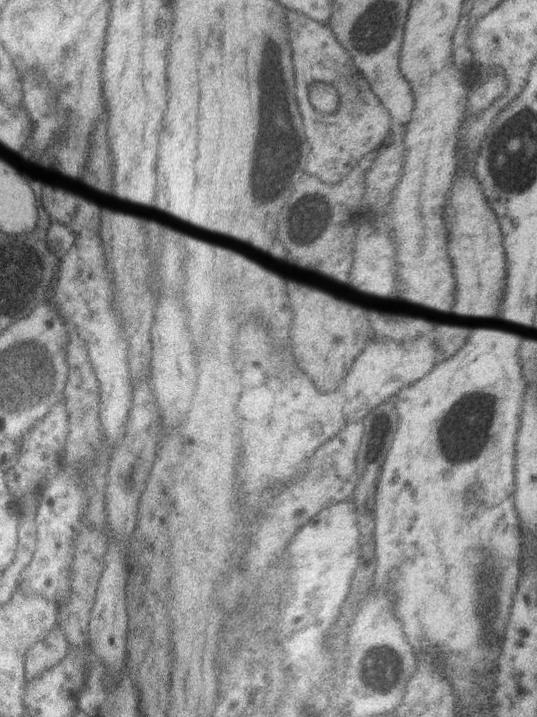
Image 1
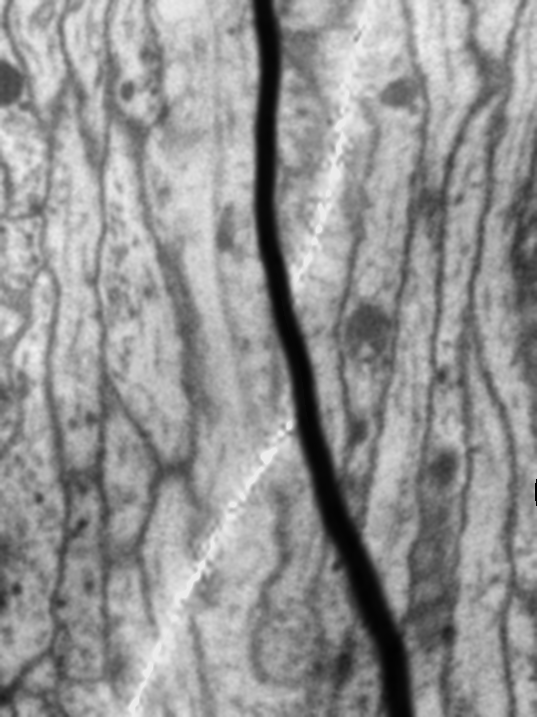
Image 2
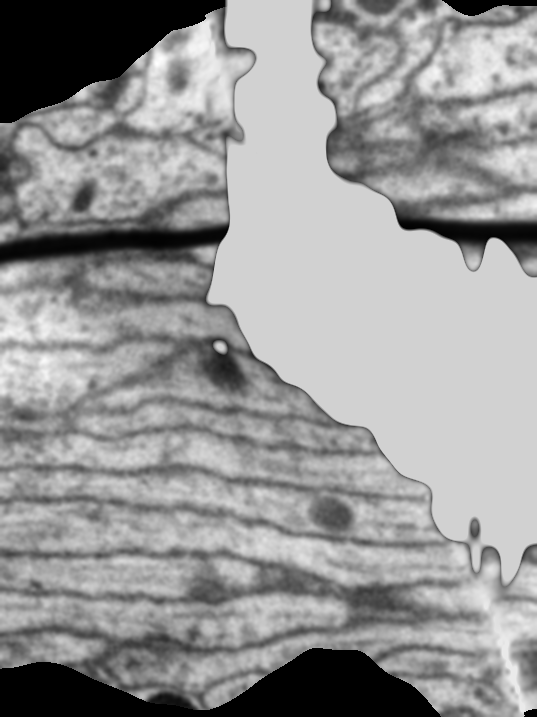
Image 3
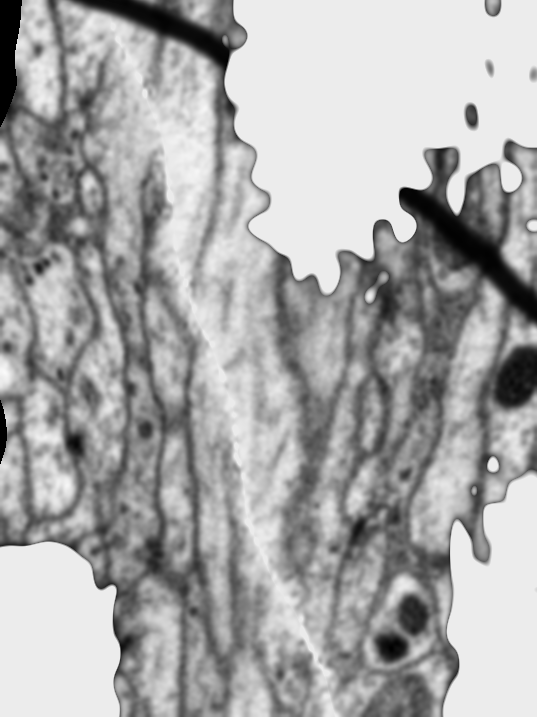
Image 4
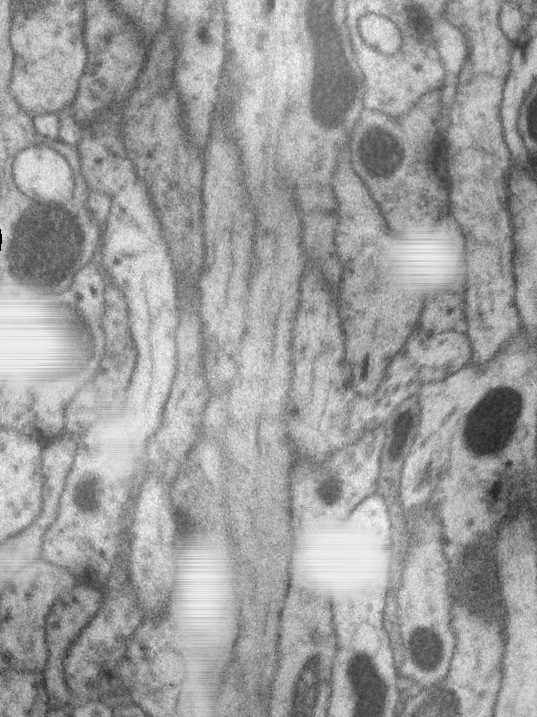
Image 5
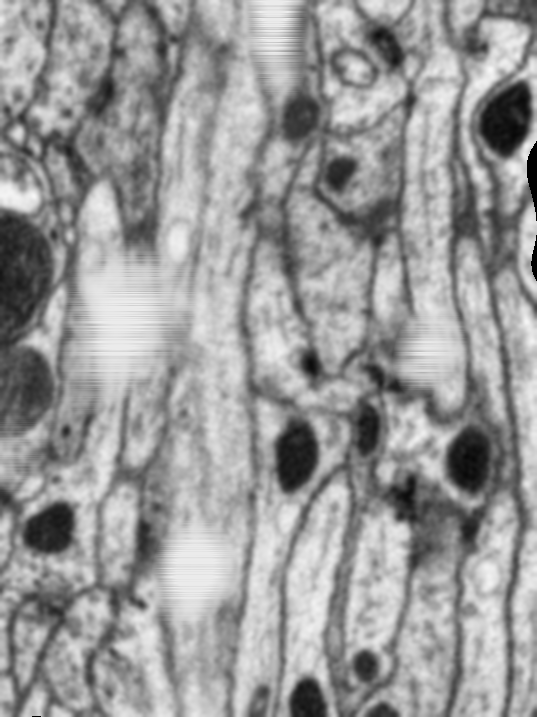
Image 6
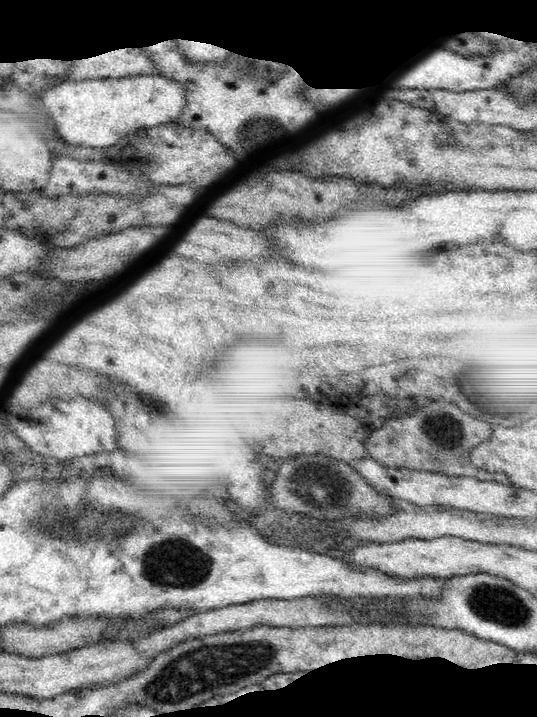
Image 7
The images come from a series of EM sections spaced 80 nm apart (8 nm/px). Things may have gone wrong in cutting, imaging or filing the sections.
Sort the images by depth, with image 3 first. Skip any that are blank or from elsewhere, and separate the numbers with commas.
3, 2, 4, 7, 1, 5, 6

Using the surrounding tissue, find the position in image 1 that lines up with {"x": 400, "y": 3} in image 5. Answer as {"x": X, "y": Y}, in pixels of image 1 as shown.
{"x": 346, "y": 69}

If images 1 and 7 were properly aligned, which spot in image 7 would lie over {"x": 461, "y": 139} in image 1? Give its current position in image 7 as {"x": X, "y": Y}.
{"x": 513, "y": 555}

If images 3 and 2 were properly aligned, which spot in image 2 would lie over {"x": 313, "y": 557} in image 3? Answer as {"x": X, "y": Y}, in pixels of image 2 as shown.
{"x": 416, "y": 352}

